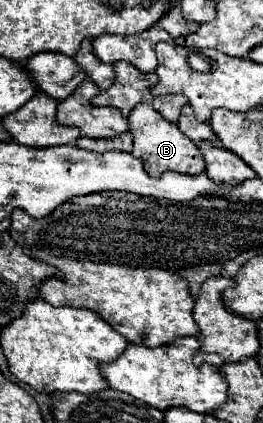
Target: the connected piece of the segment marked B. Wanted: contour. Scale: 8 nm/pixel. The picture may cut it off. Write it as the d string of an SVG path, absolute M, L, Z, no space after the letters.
M137 104L133 112L129 114L129 124L131 124L131 134L133 134L133 156L141 158L145 164L145 170L149 176L161 176L163 172L179 172L179 174L189 174L197 176L205 172L205 160L197 148L197 144L177 128L177 124L167 122L155 108L149 104Z

